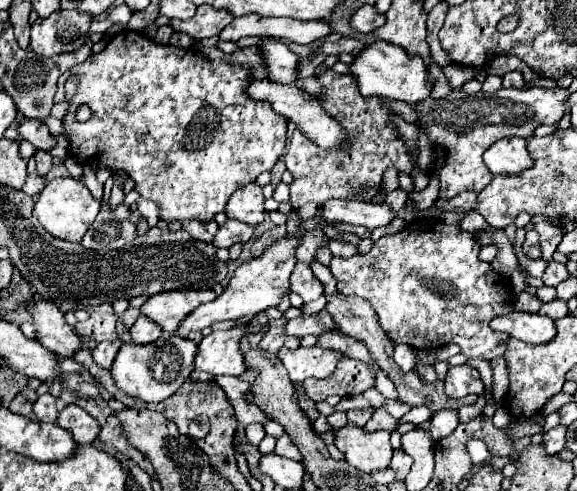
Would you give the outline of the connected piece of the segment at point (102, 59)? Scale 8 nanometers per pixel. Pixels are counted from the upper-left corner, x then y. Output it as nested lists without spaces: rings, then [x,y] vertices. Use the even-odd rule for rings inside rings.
[[[151,24],[144,33],[131,29],[121,31],[111,37],[101,53],[89,55],[83,63],[67,69],[59,77],[55,103],[65,101],[63,85],[67,75],[79,75],[79,89],[63,117],[63,137],[69,143],[69,155],[83,165],[95,171],[121,171],[131,177],[135,181],[135,191],[143,199],[157,203],[159,219],[167,223],[213,221],[237,189],[253,183],[263,171],[273,169],[285,149],[287,121],[271,109],[271,103],[255,101],[245,95],[249,77],[241,65],[207,61],[199,51],[153,43],[151,37],[157,29]],[[83,103],[91,107],[93,115],[89,121],[77,123],[75,111]]]

